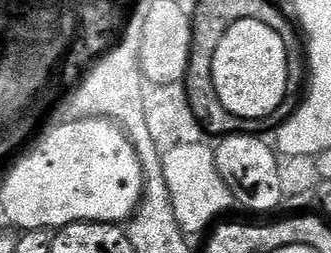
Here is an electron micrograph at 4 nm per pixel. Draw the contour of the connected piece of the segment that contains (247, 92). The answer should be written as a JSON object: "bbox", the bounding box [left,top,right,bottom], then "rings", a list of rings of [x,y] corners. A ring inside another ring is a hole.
{"bbox":[211,20,287,120],"rings":[[[237,20],[223,33],[211,63],[213,86],[223,108],[241,120],[267,120],[287,93],[287,51],[285,42],[265,22]]]}

